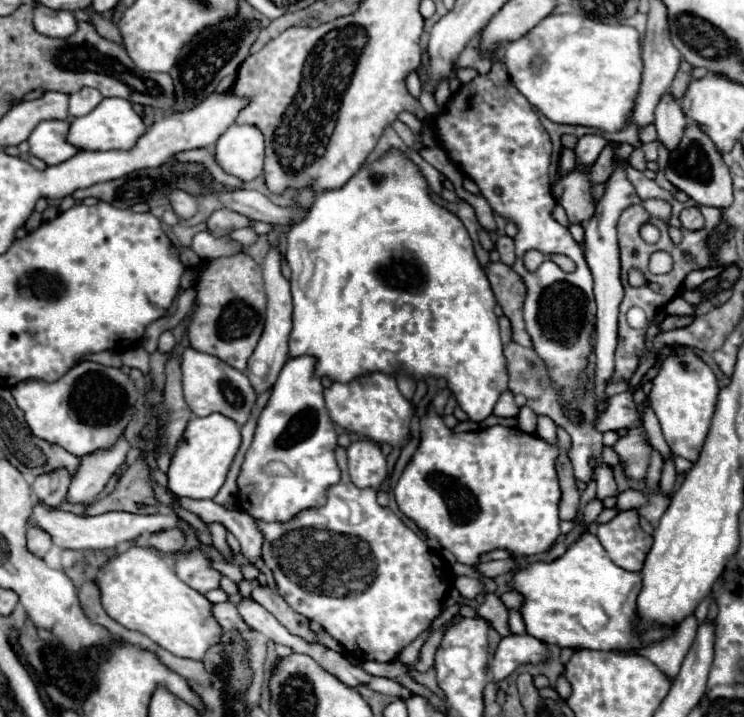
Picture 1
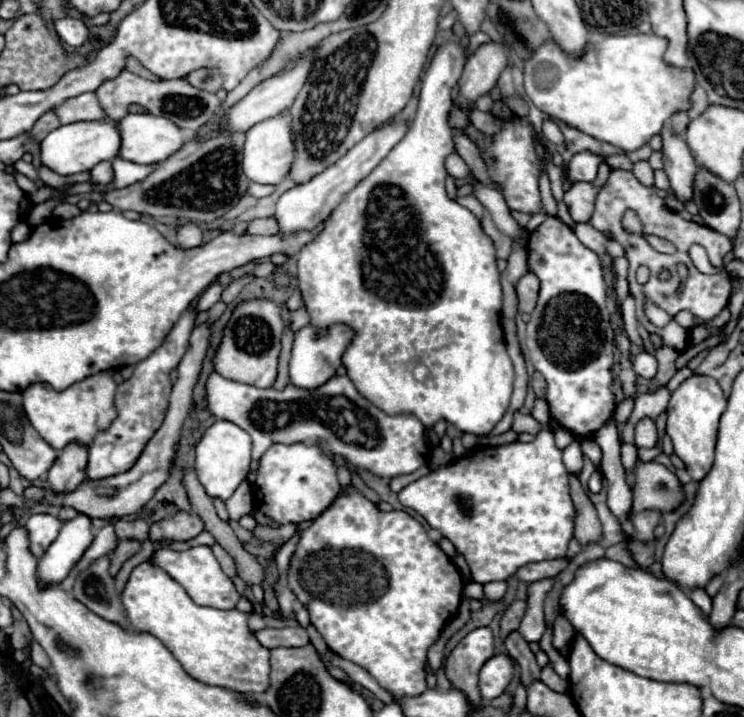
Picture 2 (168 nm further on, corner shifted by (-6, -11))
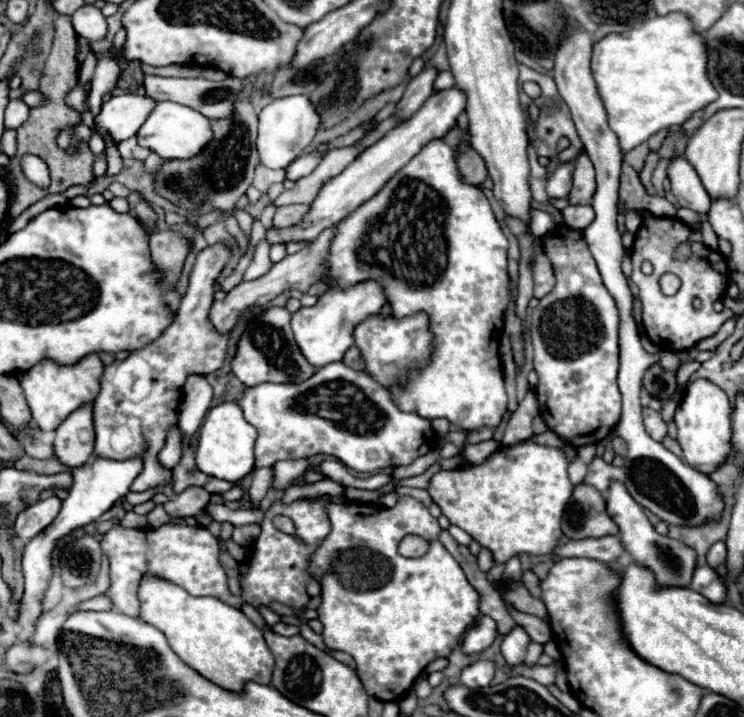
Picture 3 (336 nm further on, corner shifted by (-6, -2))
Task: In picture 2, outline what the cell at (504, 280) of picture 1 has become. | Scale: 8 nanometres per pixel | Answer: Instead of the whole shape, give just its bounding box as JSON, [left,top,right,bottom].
[517,273,539,313]

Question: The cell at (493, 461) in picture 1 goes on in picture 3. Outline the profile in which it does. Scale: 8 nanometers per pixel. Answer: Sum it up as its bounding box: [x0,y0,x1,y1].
[427,440,573,564]

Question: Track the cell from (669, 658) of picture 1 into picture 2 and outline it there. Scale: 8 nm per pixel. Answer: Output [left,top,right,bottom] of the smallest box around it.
[689,587,711,615]

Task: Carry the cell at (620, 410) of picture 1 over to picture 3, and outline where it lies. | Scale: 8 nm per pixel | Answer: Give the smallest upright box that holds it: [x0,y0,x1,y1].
[643,408,667,442]

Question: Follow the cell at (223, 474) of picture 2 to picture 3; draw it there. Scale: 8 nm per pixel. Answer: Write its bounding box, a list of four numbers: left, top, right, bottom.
[197,402,257,482]

